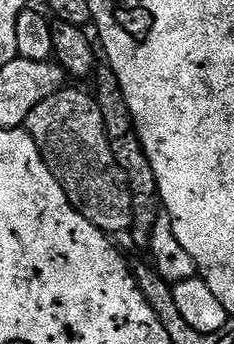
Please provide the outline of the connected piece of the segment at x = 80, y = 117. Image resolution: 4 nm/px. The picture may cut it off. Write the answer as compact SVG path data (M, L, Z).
M71 87L58 90L30 111L23 128L28 130L46 167L62 183L62 191L66 191L70 203L83 217L109 235L127 234L131 230L132 192L122 167L114 159L114 151L110 151L106 123L102 123L102 111L91 92L79 93Z

